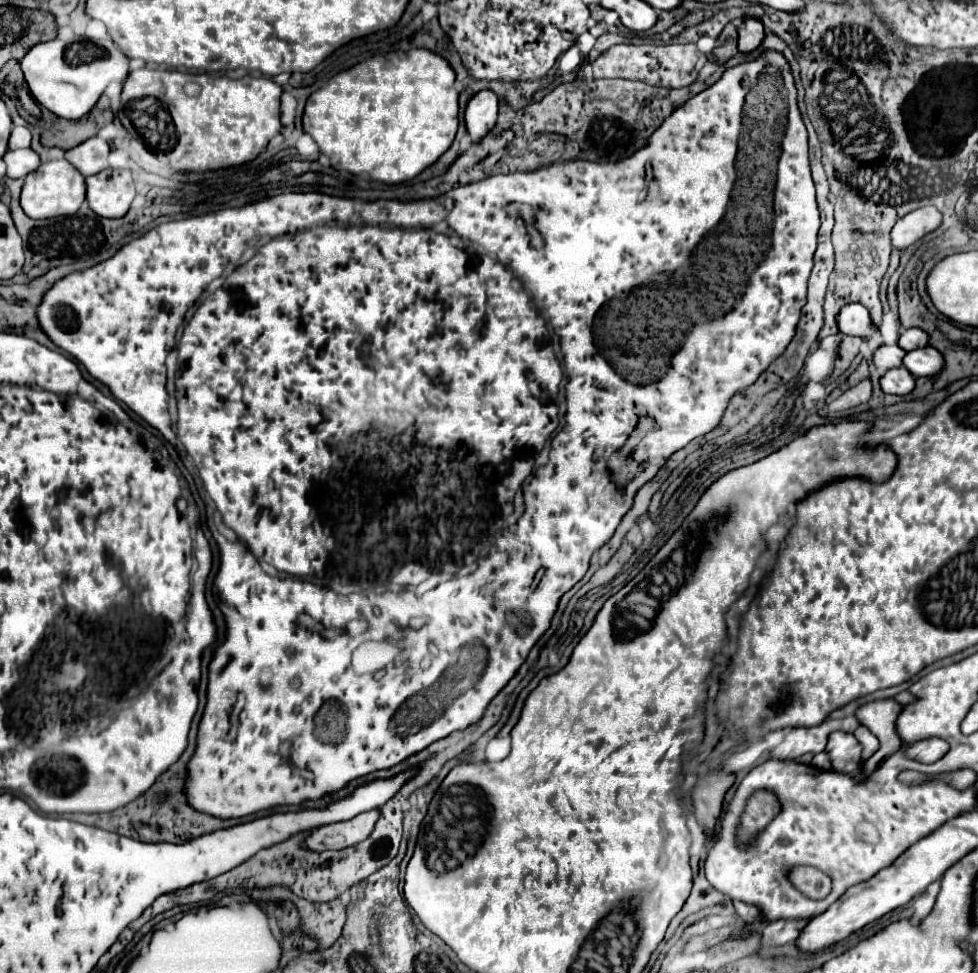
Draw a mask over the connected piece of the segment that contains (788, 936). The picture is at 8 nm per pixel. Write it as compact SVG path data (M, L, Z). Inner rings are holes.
M775 920L767 922L763 932L761 932L761 944L771 944L771 946L783 946L789 942L795 942L799 936L799 928L803 928L809 920Z

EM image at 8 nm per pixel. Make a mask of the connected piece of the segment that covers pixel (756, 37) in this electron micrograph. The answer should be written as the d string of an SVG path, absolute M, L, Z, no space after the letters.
M745 18L745 22L737 28L737 34L739 34L739 50L751 52L761 44L761 40L765 36L765 28L763 28L761 20Z

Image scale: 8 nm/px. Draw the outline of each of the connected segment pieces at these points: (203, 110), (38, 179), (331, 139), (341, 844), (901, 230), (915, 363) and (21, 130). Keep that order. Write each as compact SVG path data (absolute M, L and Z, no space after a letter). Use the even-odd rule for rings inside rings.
M139 68L133 70L125 80L121 106L125 108L131 100L137 100L127 106L127 114L143 142L155 150L161 162L169 164L177 172L201 172L239 166L255 160L261 150L267 148L271 138L281 132L281 94L283 88L269 78L243 76L239 80L231 80L225 76L211 78L207 74ZM185 82L197 82L201 86L201 94L187 96L183 92Z
M49 160L41 164L35 172L31 172L25 178L25 184L21 190L21 208L27 212L27 216L35 220L71 216L81 208L83 200L85 200L85 178L67 160Z
M429 50L389 52L337 74L325 88L313 92L303 112L303 130L317 142L335 170L367 174L383 184L401 184L421 174L449 150L459 126L457 98L455 72L445 58Z
M375 808L375 810L363 812L351 820L345 820L345 822L325 824L325 826L315 828L307 836L305 844L307 844L307 848L311 848L315 852L349 848L349 846L363 842L373 832L373 826L377 820L379 820L379 810Z
M923 206L923 208L909 212L901 220L897 220L897 224L893 226L891 246L899 252L907 250L907 246L915 244L925 234L935 232L941 226L941 220L943 220L943 216L939 214L939 210L935 206Z
M919 348L919 350L911 350L907 352L907 356L903 358L905 368L909 368L909 372L913 376L935 376L943 370L943 354L937 348Z
M15 126L9 138L9 150L17 150L17 148L27 148L31 144L31 132L25 126Z

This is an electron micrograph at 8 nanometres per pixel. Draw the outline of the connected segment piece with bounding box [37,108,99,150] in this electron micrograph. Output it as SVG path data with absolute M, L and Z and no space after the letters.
M41 108L41 118L37 118L37 126L41 130L41 142L43 146L59 146L63 150L69 150L83 140L97 134L97 124L91 118L81 120L63 120L49 110Z

